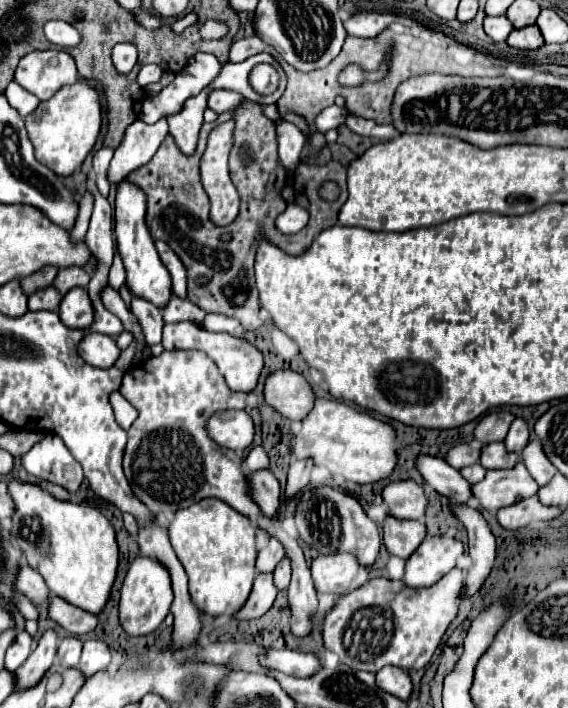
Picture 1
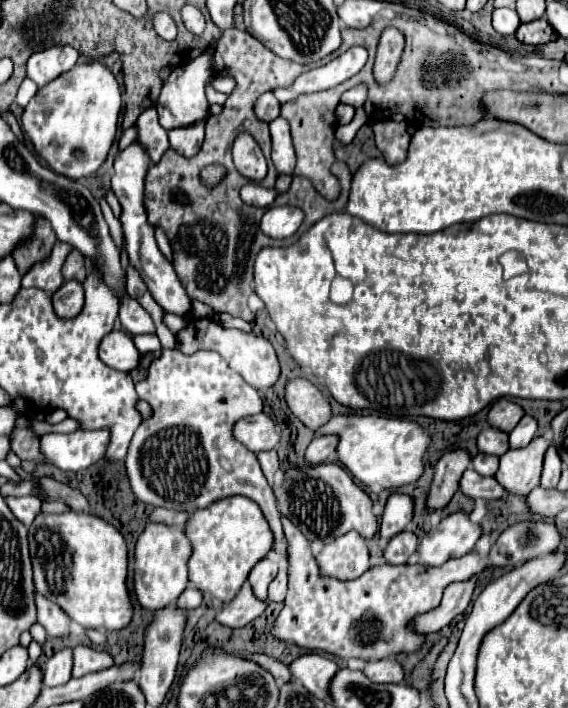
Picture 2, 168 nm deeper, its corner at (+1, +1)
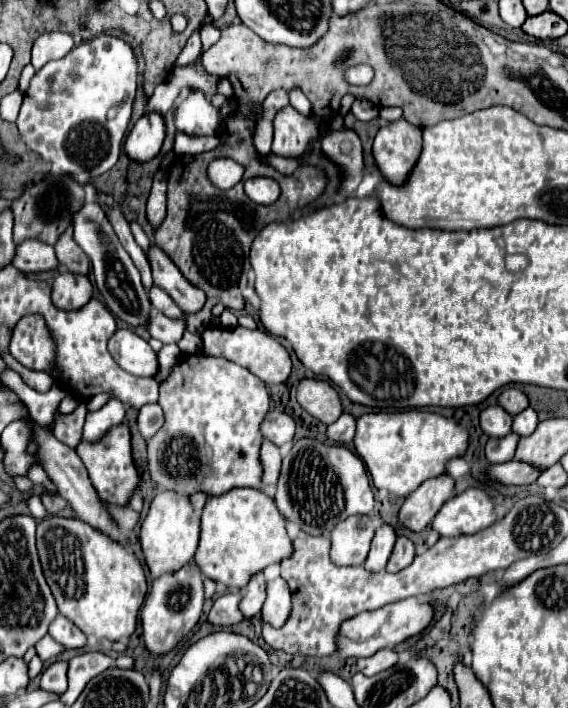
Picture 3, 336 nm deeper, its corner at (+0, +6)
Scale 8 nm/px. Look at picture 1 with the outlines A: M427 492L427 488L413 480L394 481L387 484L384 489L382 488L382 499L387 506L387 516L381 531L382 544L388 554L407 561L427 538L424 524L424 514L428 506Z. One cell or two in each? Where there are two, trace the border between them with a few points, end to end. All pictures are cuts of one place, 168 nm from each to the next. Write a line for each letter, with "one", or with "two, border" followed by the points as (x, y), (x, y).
A: two, border (387, 515), (392, 515), (399, 519), (419, 519), (423, 521)

